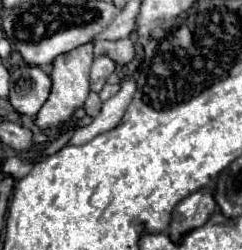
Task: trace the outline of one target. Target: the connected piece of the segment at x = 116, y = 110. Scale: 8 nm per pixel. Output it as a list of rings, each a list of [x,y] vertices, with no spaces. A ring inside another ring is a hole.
[[[132,78],[122,80],[118,94],[114,94],[110,100],[106,100],[102,104],[100,114],[88,126],[82,126],[82,128],[78,128],[74,132],[74,136],[70,138],[70,144],[76,144],[76,146],[78,144],[86,144],[94,136],[98,136],[98,134],[108,132],[110,128],[114,128],[122,120],[128,104],[130,104],[130,100],[134,96],[134,90],[136,90],[136,82]]]

